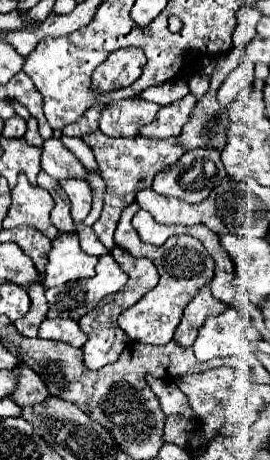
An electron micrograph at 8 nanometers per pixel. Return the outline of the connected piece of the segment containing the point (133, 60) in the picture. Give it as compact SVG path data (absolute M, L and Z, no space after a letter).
M120 49L114 51L102 65L98 65L92 73L92 91L94 93L108 93L118 91L130 85L140 77L144 67L144 51L140 49Z

